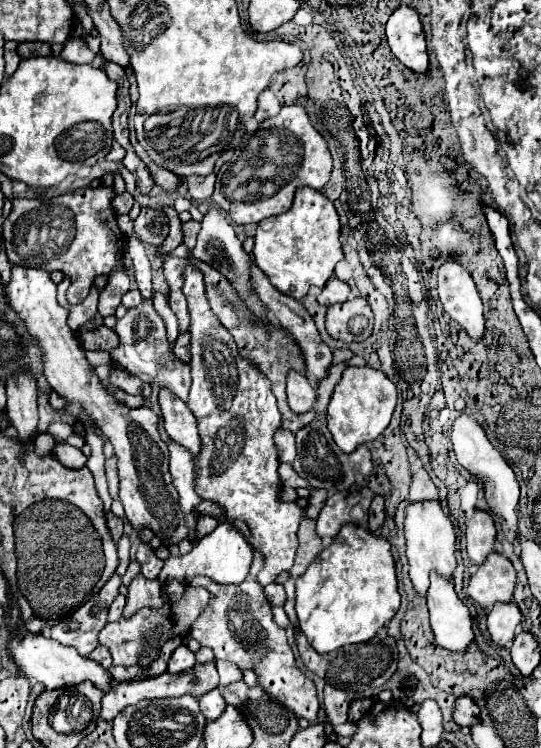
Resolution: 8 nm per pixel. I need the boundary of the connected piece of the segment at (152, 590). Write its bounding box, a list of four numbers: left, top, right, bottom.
[123,574,163,618]

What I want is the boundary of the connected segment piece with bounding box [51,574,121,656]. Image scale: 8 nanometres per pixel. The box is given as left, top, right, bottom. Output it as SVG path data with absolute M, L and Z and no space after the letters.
M113 574L101 592L51 628L51 638L63 646L73 646L81 656L87 656L97 646L97 634L107 624L107 612L119 594L119 586L121 578Z

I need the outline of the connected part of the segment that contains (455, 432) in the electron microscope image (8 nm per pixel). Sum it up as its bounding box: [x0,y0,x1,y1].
[451,416,519,534]

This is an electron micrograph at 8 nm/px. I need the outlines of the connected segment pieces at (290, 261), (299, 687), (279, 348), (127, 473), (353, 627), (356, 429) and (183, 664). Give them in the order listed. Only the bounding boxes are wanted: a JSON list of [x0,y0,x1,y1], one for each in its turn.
[[253,188,343,300],[191,554,319,724],[195,262,315,434],[5,266,189,544],[297,524,399,654],[327,366,397,454],[167,646,195,674]]

